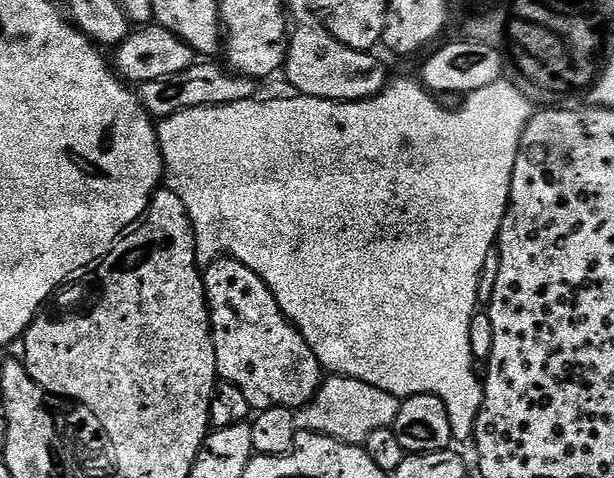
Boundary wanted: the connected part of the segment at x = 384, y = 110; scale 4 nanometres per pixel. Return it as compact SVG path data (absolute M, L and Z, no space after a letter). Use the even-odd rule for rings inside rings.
M500 80L494 82L489 84L489 88L481 88L480 90L473 91L472 94L466 95L464 102L467 103L460 110L442 110L431 99L434 97L418 81L415 81L416 83L392 81L378 98L367 98L363 102L326 102L320 98L304 98L302 96L271 98L268 102L248 100L238 102L237 104L229 104L228 106L206 106L205 108L182 110L173 116L162 119L158 123L159 147L163 152L165 182L169 189L179 197L181 204L185 204L185 212L189 216L191 227L195 229L195 261L200 264L206 264L216 262L219 258L232 258L241 264L245 264L245 268L257 272L257 276L261 276L261 280L265 280L269 292L273 292L273 296L277 300L281 312L287 317L287 321L292 322L299 329L301 336L305 336L309 348L313 348L313 356L317 356L317 360L324 371L328 375L339 374L336 378L331 378L331 376L324 377L323 384L313 396L313 400L295 411L295 423L300 432L323 434L327 438L336 438L338 442L344 442L350 446L363 446L369 440L371 433L377 432L377 428L394 427L397 420L397 412L399 411L399 403L402 399L428 394L429 396L437 396L445 404L445 408L449 412L449 424L453 424L454 441L456 443L470 443L472 441L475 433L475 422L479 418L479 409L483 407L483 382L480 375L479 378L475 375L477 359L473 356L471 345L469 344L469 324L477 313L478 306L475 305L479 302L479 281L483 278L483 269L487 266L487 257L490 254L492 257L493 251L496 249L499 229L503 223L503 217L507 214L507 205L511 203L513 168L519 155L521 136L525 132L525 128L529 124L533 113L530 100L513 83L507 81Z

